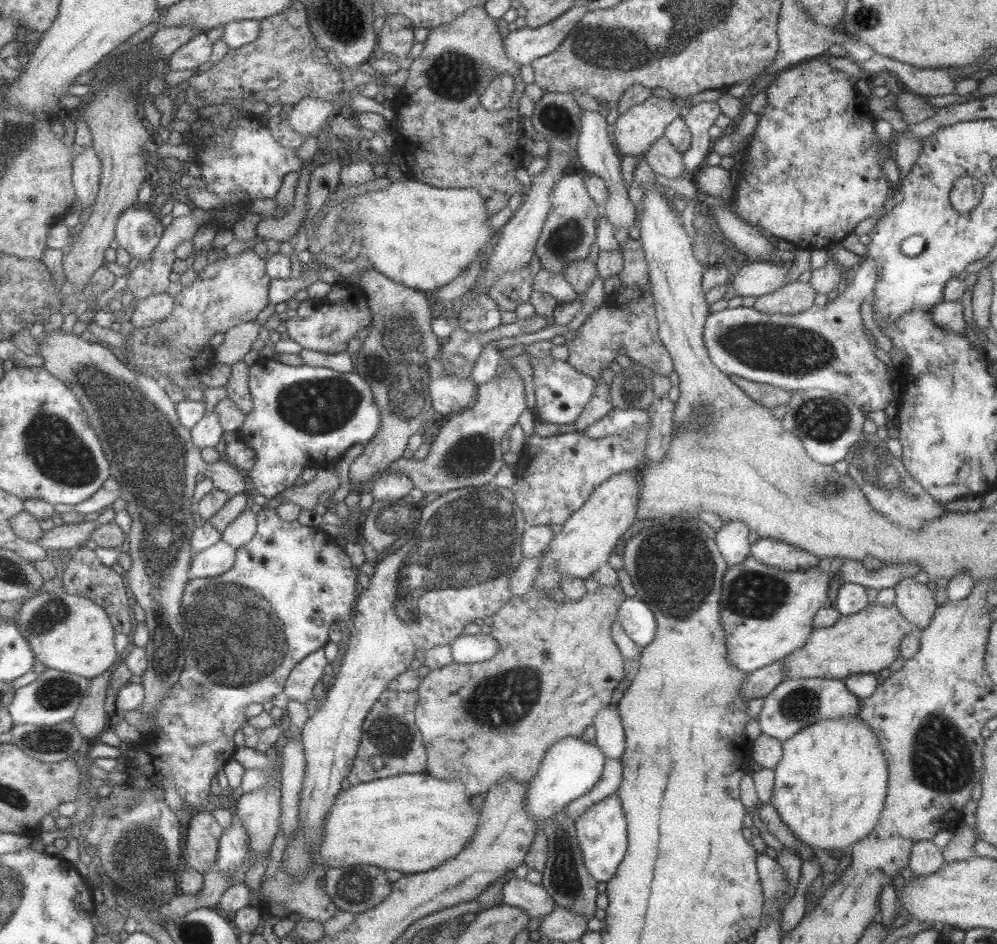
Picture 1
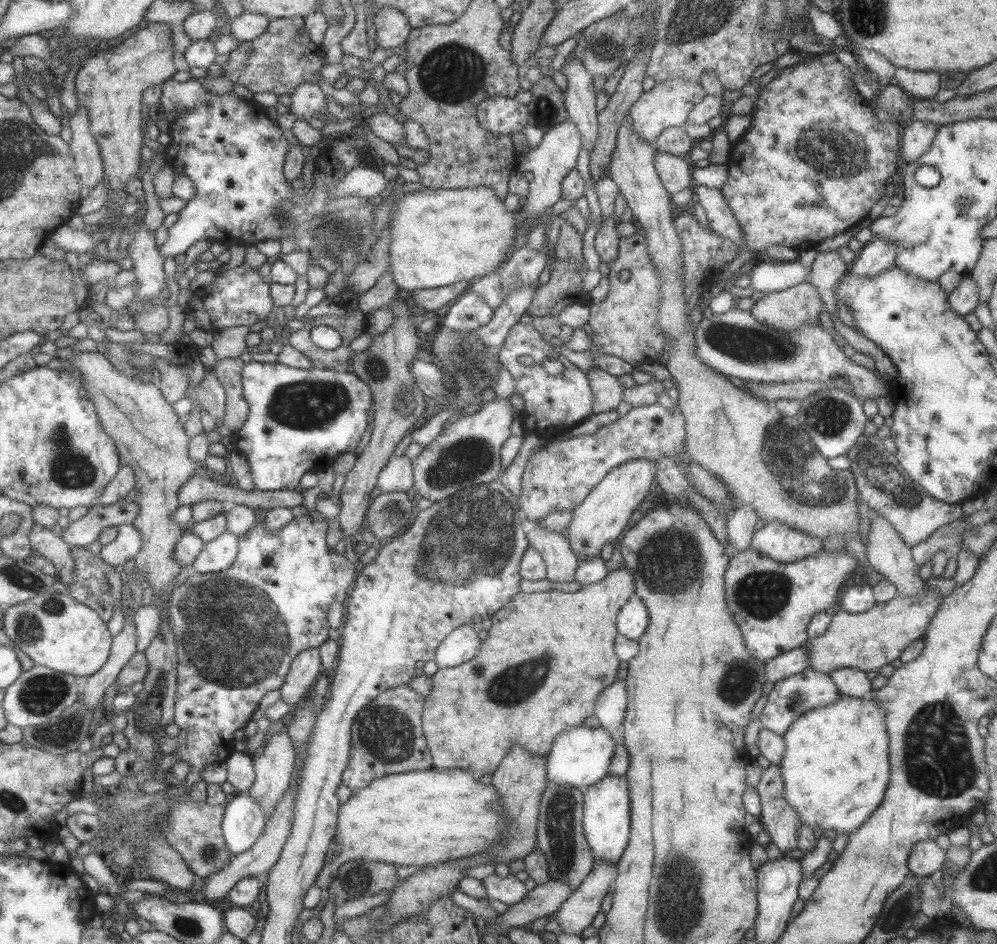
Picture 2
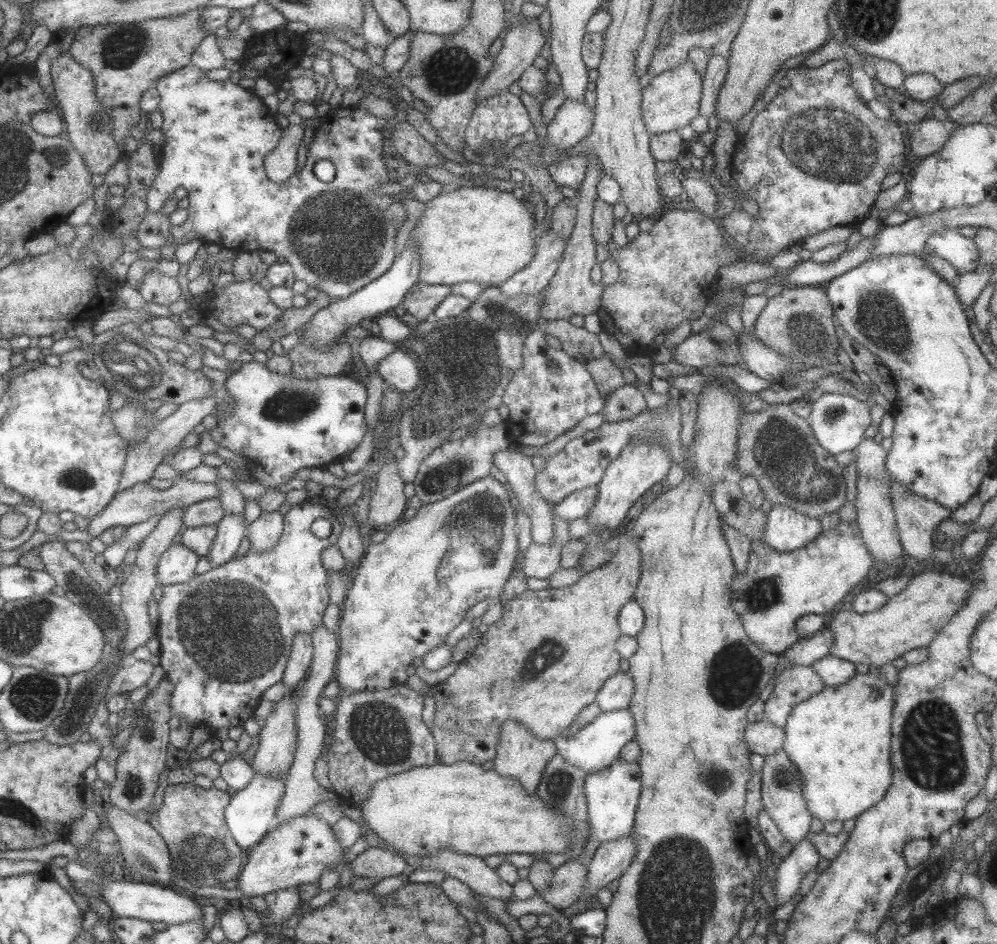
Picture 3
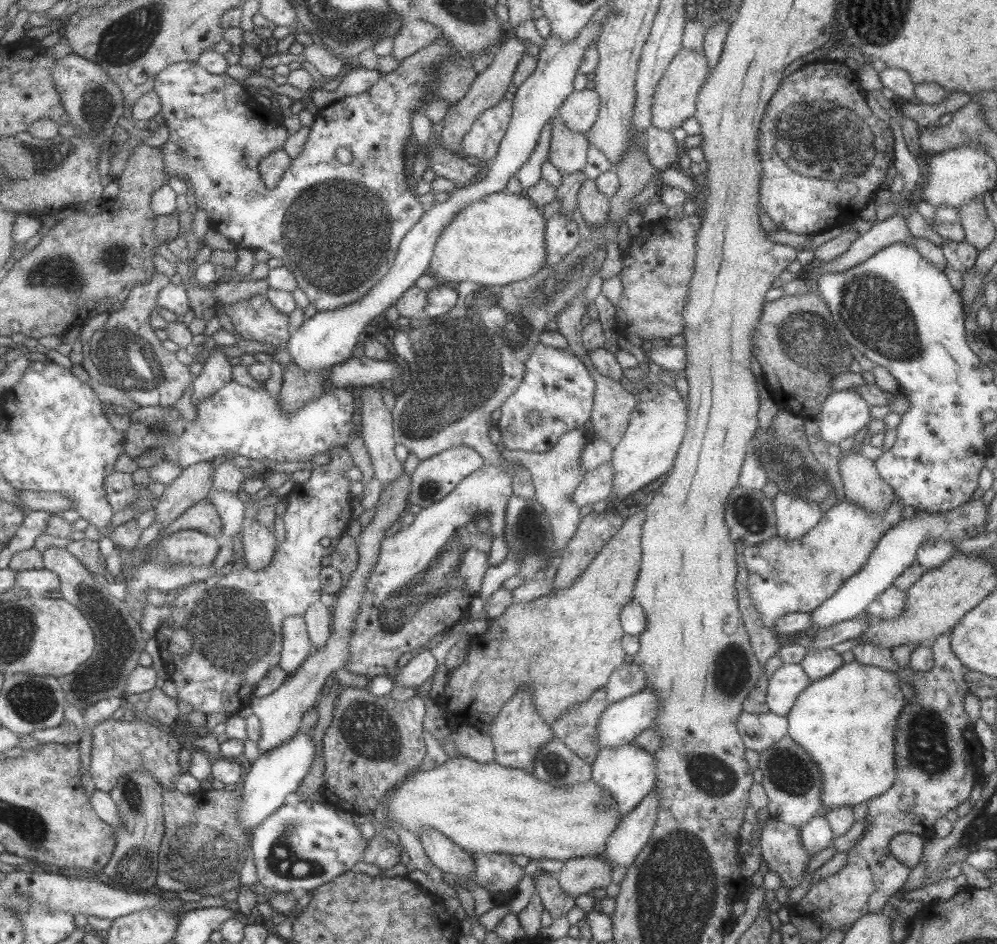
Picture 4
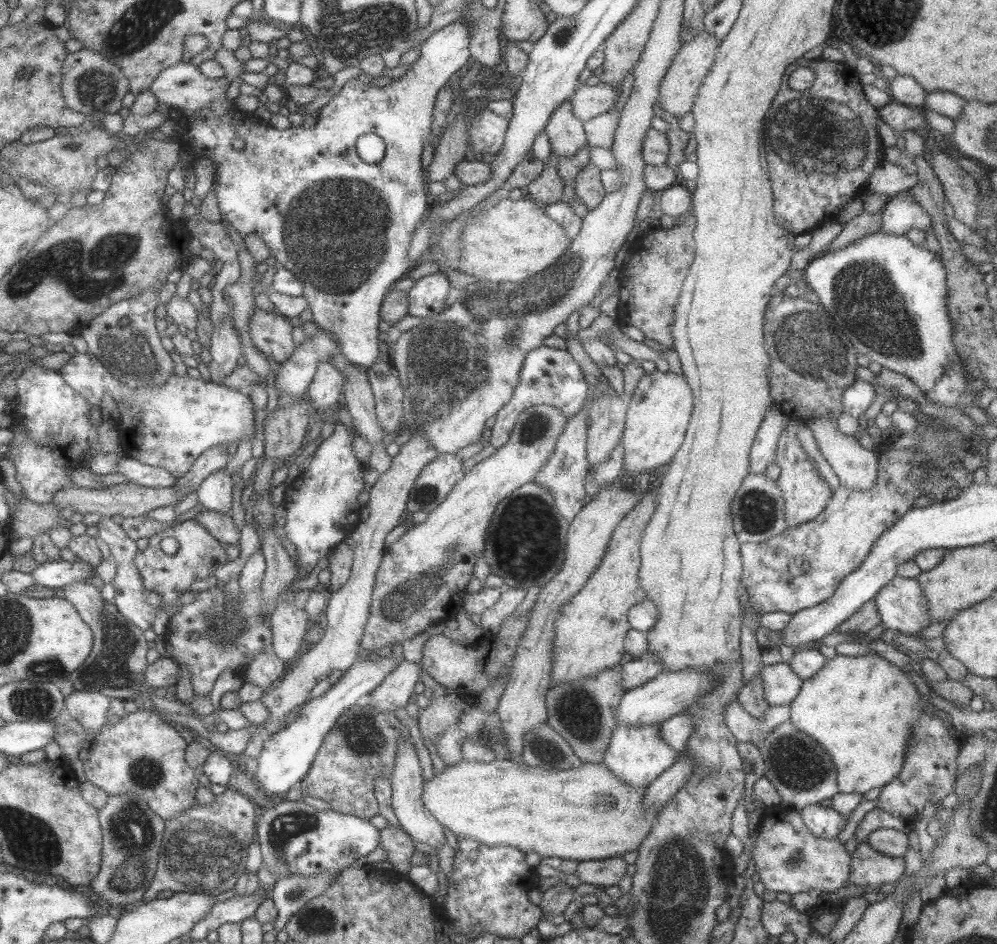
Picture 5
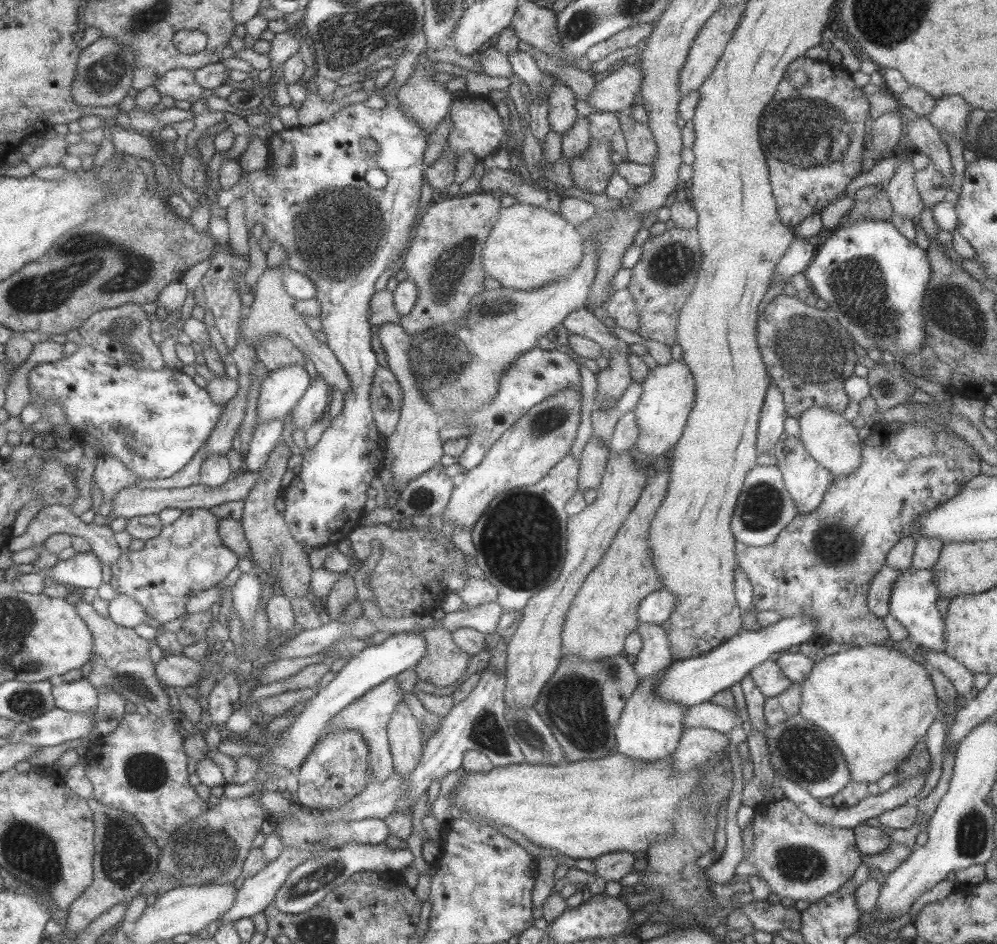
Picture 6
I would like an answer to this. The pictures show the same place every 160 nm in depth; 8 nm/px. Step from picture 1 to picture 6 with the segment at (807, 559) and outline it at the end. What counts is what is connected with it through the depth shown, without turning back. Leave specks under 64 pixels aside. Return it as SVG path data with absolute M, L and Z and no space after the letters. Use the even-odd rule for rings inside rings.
M785 432L779 435L771 452L776 458L776 467L780 470L785 488L794 500L797 513L808 513L815 510L822 501L823 493L836 477L830 470L823 468L802 446L802 442Z

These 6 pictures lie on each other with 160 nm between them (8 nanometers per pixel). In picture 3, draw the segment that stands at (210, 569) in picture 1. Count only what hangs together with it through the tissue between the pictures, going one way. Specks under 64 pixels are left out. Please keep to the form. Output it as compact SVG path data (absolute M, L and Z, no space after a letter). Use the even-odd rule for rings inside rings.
M224 513L216 524L216 535L207 553L207 560L213 567L235 558L241 538L246 534L247 526L243 514Z

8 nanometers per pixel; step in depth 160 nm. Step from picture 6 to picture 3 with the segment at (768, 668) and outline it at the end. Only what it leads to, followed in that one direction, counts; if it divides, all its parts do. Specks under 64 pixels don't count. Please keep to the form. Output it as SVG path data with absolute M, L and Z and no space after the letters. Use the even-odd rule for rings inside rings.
M789 665L778 673L769 698L764 700L764 719L784 728L793 706L819 692L824 684L821 677L807 665Z

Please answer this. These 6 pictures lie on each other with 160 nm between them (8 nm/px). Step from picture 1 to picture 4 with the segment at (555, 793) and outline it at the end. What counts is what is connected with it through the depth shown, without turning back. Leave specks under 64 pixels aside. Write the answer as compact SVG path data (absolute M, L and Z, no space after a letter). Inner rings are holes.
M643 687L640 691L625 698L610 702L599 717L596 726L595 747L600 751L605 747L617 747L631 743L639 733L652 727L657 711L658 696L649 687Z

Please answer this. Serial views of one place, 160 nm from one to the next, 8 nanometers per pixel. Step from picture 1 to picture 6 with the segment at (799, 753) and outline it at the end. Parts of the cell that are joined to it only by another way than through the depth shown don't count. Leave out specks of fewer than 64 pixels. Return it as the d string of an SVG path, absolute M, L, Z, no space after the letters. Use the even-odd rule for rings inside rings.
M853 646L844 652L825 655L814 662L805 680L800 683L802 689L798 714L832 738L845 760L851 782L876 783L883 775L894 771L912 748L919 744L931 722L943 718L937 707L938 698L928 666L925 662L909 659L892 646Z

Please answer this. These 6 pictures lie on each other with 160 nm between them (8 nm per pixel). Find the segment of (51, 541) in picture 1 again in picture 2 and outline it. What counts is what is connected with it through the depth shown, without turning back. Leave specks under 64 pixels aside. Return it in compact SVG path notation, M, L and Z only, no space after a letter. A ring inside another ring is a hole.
M117 499L114 503L93 505L85 515L70 521L62 529L60 536L66 545L85 547L98 539L99 533L107 526L119 526L132 523L137 516L138 504L125 499Z

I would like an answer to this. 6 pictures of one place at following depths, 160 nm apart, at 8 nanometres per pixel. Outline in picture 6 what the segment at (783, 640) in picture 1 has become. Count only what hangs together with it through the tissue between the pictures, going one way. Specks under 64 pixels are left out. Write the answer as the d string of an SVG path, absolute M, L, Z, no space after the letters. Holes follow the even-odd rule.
M883 422L870 428L867 438L860 442L861 462L849 475L837 475L833 482L823 493L822 501L815 510L808 513L796 513L796 515L781 529L781 532L773 539L773 542L761 547L751 547L735 542L735 559L738 561L742 572L746 574L752 586L752 608L756 611L773 611L779 614L780 618L791 618L793 616L810 616L814 620L812 642L817 646L823 646L830 642L837 644L854 644L854 646L884 645L888 638L883 622L875 616L867 606L866 596L868 593L868 583L873 575L886 564L886 557L889 550L896 542L904 536L914 534L915 526L918 524L920 516L926 512L941 506L952 496L959 494L961 487L980 472L981 460L976 453L961 437L954 433L933 432L931 429L918 425L917 423L905 424L905 422Z

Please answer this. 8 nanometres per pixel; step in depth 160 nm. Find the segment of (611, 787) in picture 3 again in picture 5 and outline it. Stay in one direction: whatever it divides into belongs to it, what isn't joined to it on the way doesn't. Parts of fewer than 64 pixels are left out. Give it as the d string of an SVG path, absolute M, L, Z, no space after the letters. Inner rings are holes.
M619 723L611 733L601 764L605 765L621 784L640 789L646 788L657 776L668 770L677 758L678 753L661 738L660 723L637 726Z

